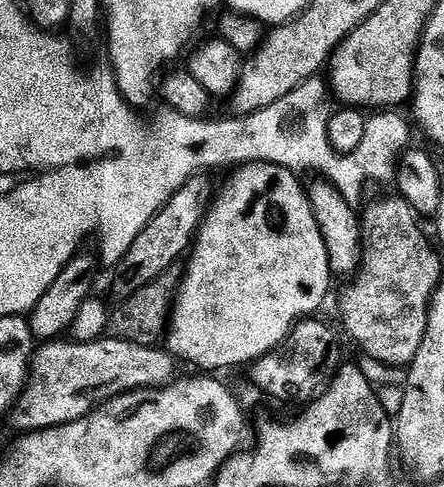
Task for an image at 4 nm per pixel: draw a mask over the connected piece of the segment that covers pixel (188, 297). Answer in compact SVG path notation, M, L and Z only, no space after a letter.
M241 164L233 172L236 173L225 182L221 192L215 193L208 211L204 214L204 220L190 249L192 261L186 264L184 279L176 293L170 323L166 329L167 351L175 356L177 361L184 363L185 360L186 363L197 364L200 368L232 368L235 364L248 366L258 357L265 356L267 352L273 352L275 348L283 344L295 324L299 324L305 318L315 317L319 313L316 311L323 306L324 299L328 296L328 287L334 283L326 254L326 242L322 242L318 222L314 222L314 214L308 201L305 185L303 183L300 185L296 181L297 173L291 168L283 168L280 164Z

